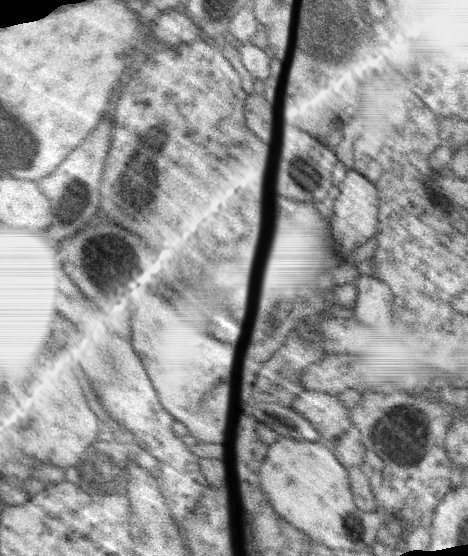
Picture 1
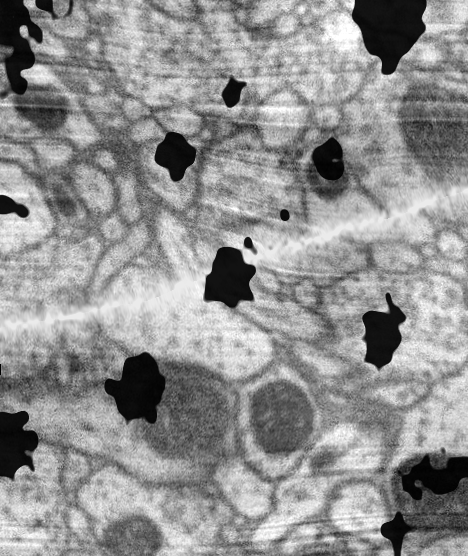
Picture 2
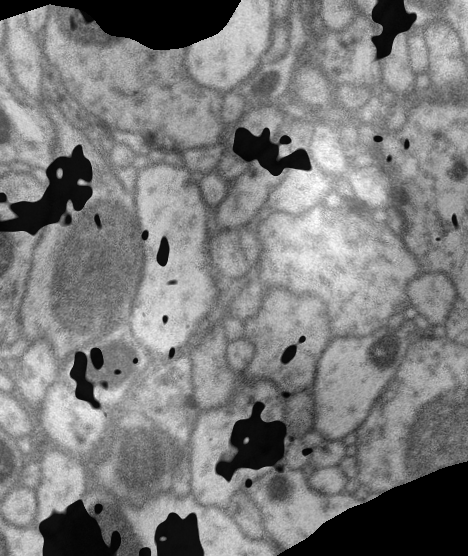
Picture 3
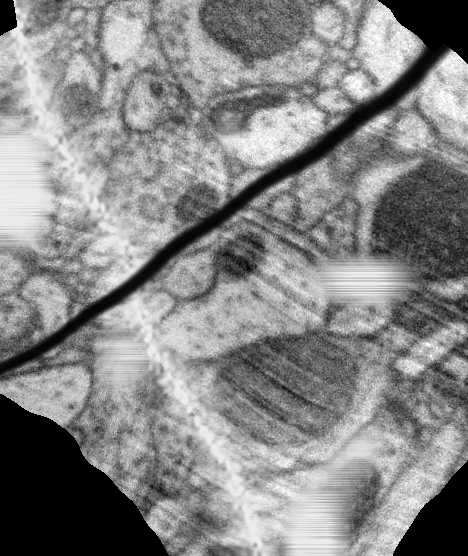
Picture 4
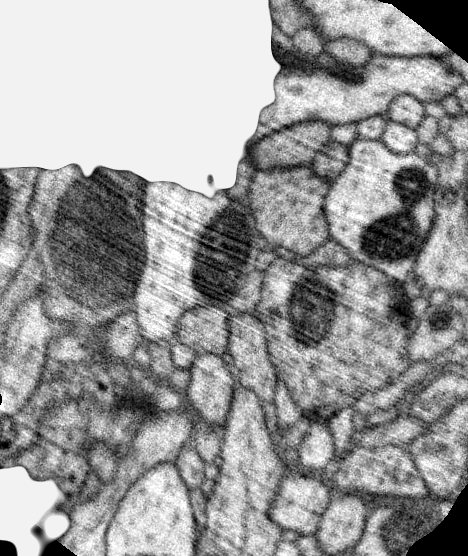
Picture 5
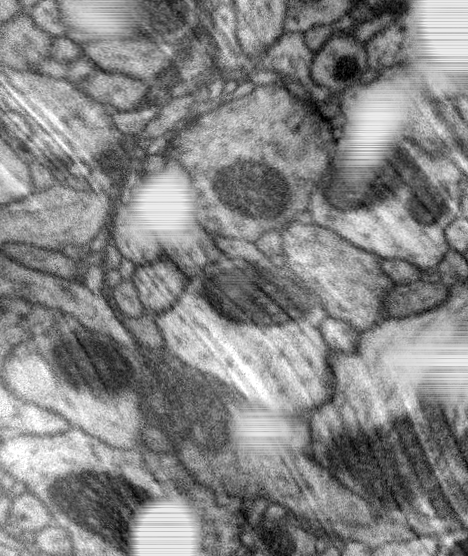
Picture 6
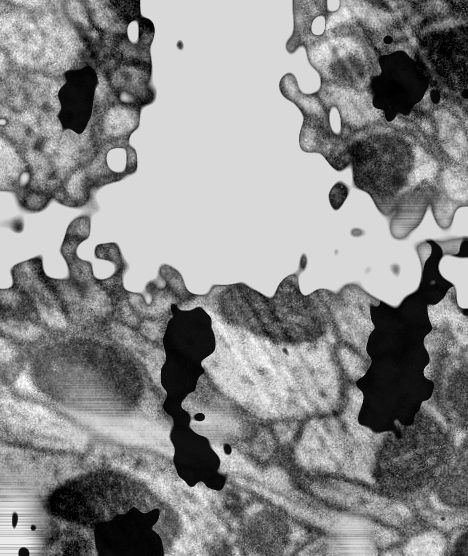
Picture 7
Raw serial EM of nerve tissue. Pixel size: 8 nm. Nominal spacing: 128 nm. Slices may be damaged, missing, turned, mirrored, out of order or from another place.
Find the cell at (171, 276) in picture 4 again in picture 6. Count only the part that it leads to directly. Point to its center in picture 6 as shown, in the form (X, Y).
(156, 288)

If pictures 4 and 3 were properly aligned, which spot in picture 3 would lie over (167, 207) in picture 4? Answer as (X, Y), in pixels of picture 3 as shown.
(349, 248)

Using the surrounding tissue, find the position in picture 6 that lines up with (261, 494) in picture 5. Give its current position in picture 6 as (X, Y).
(77, 126)

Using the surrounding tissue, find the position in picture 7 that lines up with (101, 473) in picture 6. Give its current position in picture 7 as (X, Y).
(106, 477)

